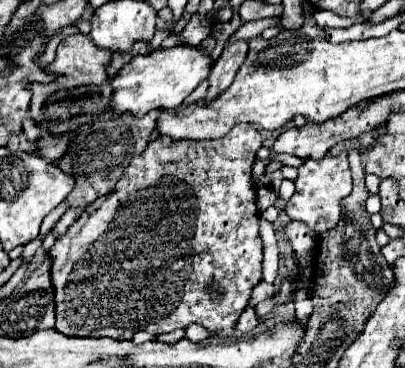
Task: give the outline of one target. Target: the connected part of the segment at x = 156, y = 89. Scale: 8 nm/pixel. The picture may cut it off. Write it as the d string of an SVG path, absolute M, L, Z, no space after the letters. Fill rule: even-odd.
M175 45L171 49L157 49L149 55L139 55L129 61L119 75L111 79L113 97L109 107L115 117L123 113L131 113L135 117L143 117L153 109L177 109L187 95L195 91L195 87L209 77L211 59L199 47Z

